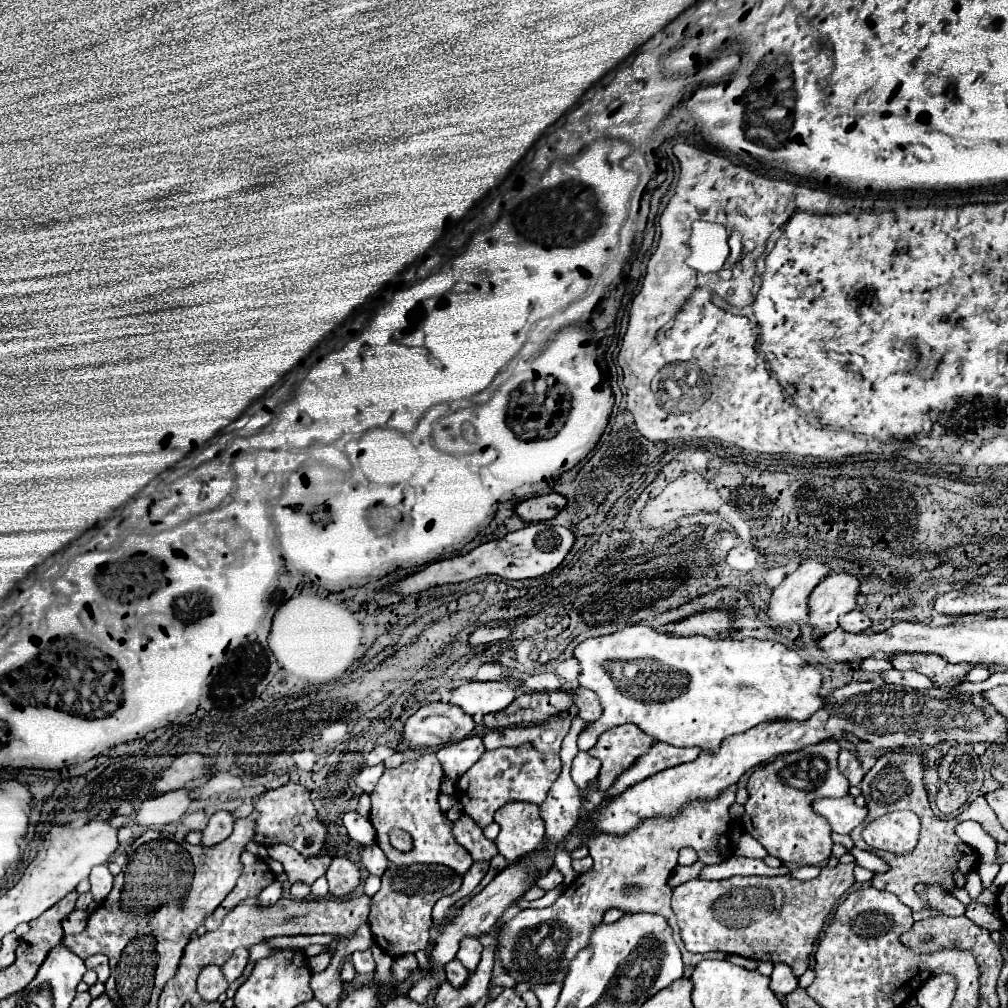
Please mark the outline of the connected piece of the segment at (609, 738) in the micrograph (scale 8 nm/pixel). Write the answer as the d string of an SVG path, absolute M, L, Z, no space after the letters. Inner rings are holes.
M632 724L614 726L602 732L598 736L596 746L588 750L590 756L602 762L600 776L598 776L600 790L602 792L608 790L614 778L624 770L628 770L628 766L632 766L632 762L636 762L636 758L640 758L640 754L644 754L644 750L652 746L652 742L654 742L652 736L644 734L638 726L632 726Z

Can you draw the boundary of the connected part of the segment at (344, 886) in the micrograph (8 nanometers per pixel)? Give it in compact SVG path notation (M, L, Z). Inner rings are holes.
M346 856L332 858L332 864L326 870L328 894L336 898L350 896L360 884L360 868Z

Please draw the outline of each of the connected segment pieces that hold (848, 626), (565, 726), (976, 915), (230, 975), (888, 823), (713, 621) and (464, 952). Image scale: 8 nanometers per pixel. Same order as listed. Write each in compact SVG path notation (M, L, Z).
M852 610L848 614L844 614L844 618L840 618L840 628L852 634L864 632L872 626L872 620L868 616L864 616L860 610Z
M554 716L542 724L532 726L512 726L512 730L490 730L484 736L484 746L488 750L500 746L520 746L532 744L540 752L560 752L562 740L570 730L570 718Z
M972 900L966 906L966 918L970 918L976 926L982 926L982 928L986 928L990 932L1000 930L1004 926L1002 920L1000 920L1000 916L996 914L994 906L984 906L984 904L978 904L976 900Z
M236 948L236 950L234 950L232 958L222 966L224 976L226 976L228 982L234 982L234 980L244 972L244 968L246 968L246 964L248 964L248 956L250 956L248 948Z
M890 812L866 824L862 830L862 838L868 846L874 846L876 850L904 854L916 846L918 830L920 830L920 820L916 818L916 814Z
M708 610L696 616L690 616L682 622L676 624L668 624L664 628L664 632L668 634L676 634L676 636L692 636L692 634L700 634L700 636L728 636L730 634L730 624L734 620L734 614L726 612L726 610Z
M464 938L464 942L460 944L460 950L456 954L456 958L462 962L462 966L468 972L474 972L478 968L480 962L480 954L482 954L482 944L478 938Z

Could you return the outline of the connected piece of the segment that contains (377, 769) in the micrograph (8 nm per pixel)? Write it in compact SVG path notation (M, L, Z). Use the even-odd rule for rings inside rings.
M382 764L362 768L362 772L356 776L356 786L362 788L362 790L374 790L374 786L376 786L376 782L378 782L382 772L384 772Z

